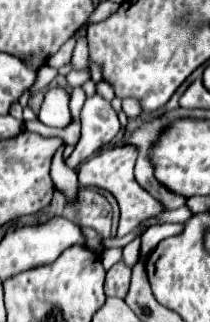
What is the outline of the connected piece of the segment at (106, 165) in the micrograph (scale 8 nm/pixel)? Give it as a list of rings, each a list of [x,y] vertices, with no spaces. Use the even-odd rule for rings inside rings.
[[[122,145],[122,147],[114,147],[114,149],[104,149],[98,155],[94,155],[92,159],[88,159],[86,163],[82,163],[82,167],[78,171],[78,183],[82,187],[100,187],[100,189],[110,191],[116,197],[120,209],[117,229],[118,238],[127,235],[137,226],[140,226],[145,222],[145,219],[165,211],[160,202],[138,185],[138,181],[134,177],[134,161],[136,161],[136,157],[138,157],[138,147],[134,147],[134,145]]]

